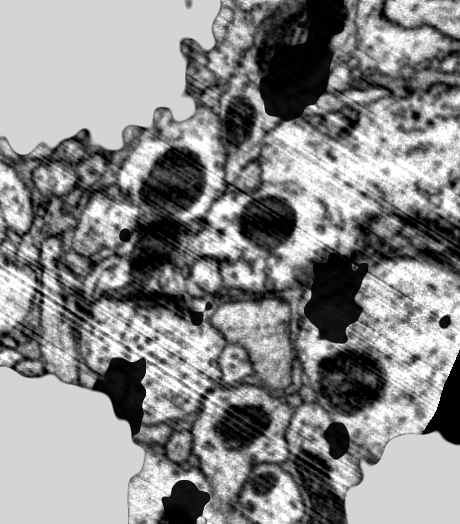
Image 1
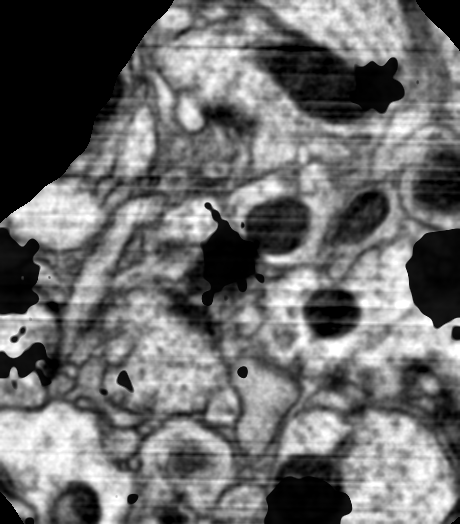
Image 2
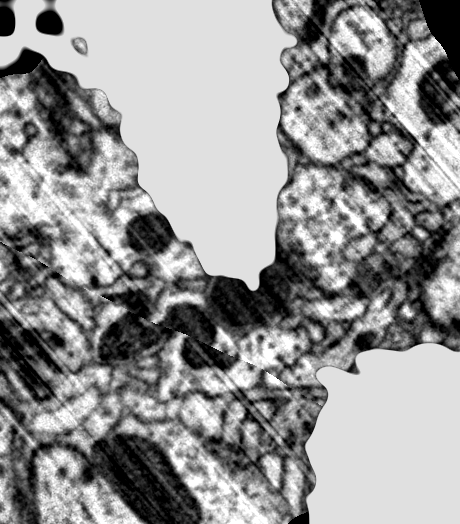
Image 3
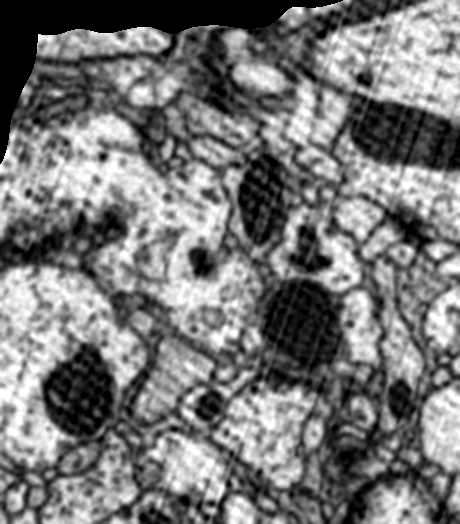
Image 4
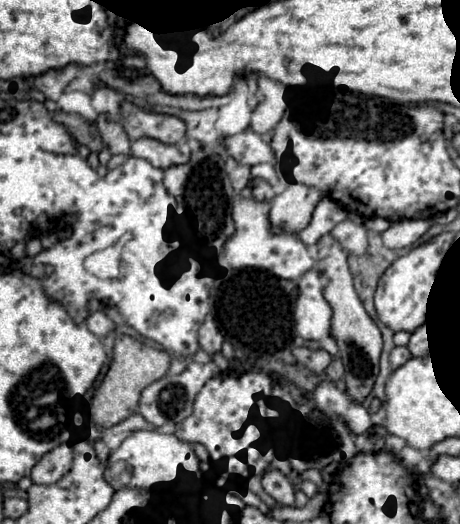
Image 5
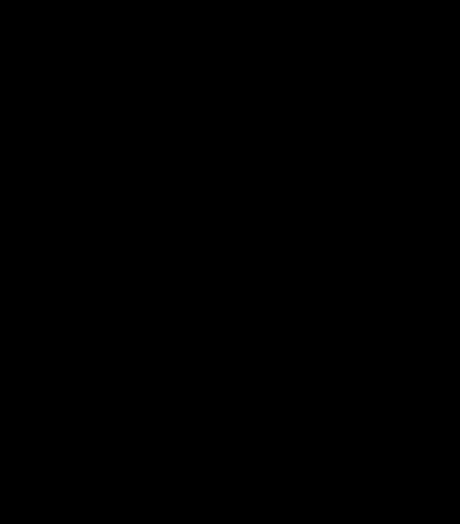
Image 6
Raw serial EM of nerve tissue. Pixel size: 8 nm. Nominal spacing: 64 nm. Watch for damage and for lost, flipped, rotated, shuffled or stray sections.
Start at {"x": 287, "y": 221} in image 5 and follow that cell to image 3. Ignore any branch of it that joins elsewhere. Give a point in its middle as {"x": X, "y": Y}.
{"x": 203, "y": 414}

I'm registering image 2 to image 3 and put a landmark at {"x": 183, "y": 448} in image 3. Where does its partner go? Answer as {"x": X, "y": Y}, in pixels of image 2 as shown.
{"x": 282, "y": 119}

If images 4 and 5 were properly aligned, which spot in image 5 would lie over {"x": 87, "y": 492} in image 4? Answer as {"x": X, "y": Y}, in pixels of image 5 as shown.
{"x": 59, "y": 498}

